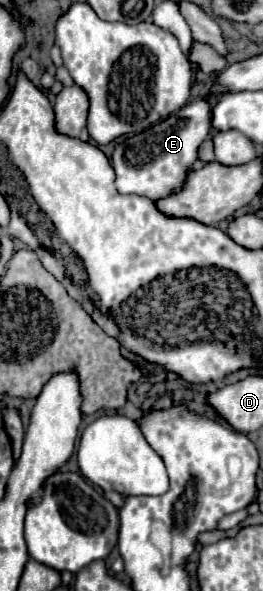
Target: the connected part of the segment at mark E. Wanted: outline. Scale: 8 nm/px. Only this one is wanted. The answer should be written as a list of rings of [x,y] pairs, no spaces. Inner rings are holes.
[[[197,96],[193,102],[157,122],[149,130],[129,136],[119,142],[111,154],[111,166],[115,170],[115,186],[121,194],[147,196],[151,200],[179,190],[187,176],[187,166],[197,160],[197,148],[211,130],[211,104],[209,98]]]

